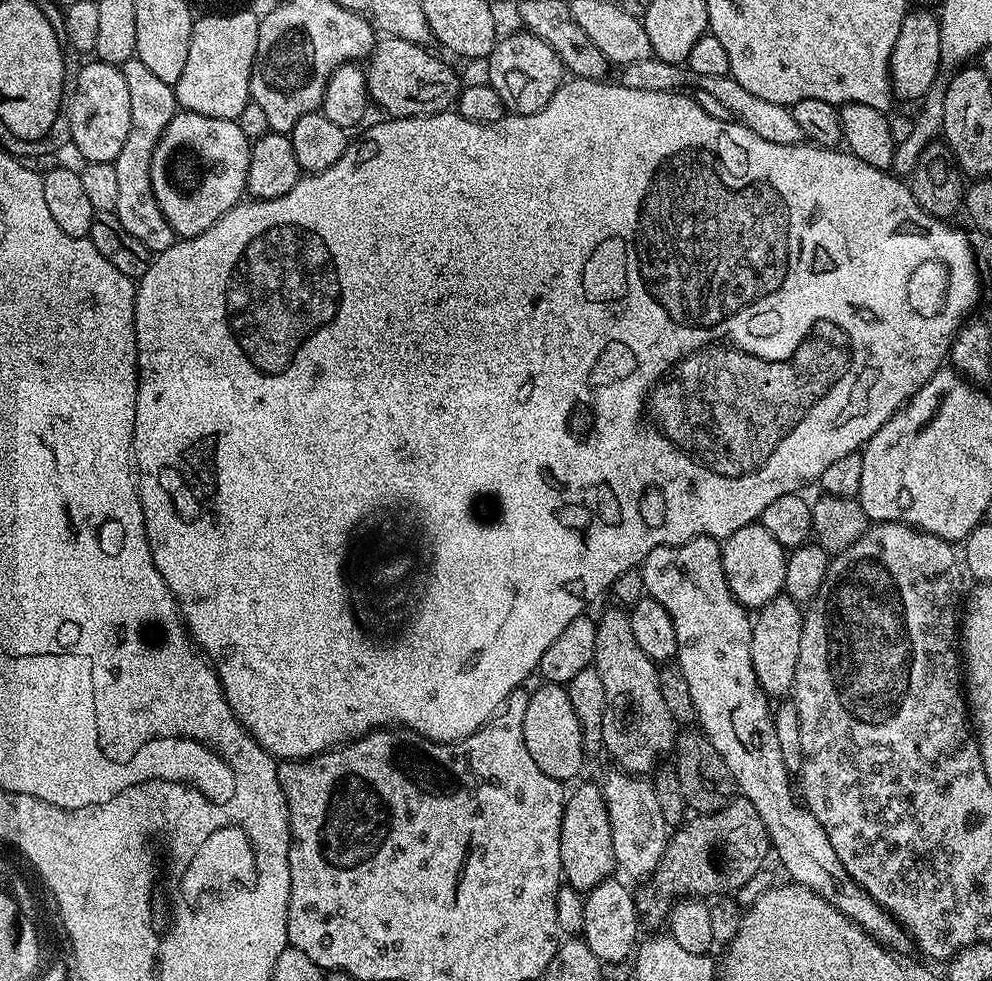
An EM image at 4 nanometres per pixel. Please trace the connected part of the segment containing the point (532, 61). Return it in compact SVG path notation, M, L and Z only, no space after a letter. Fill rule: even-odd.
M519 31L505 40L503 37L486 60L486 82L494 90L498 90L505 109L513 116L525 116L542 110L542 106L546 106L546 102L554 98L566 79L566 69L558 54L554 54L554 50L550 50L550 46L546 46L546 42L542 42L542 38L538 38L533 32Z

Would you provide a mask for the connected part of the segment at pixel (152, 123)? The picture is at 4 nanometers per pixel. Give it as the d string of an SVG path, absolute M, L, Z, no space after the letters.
M138 59L128 60L126 63L119 65L119 69L122 78L126 78L126 91L130 93L130 134L126 134L126 143L122 146L122 150L118 150L118 158L112 161L118 178L118 206L115 214L118 222L122 222L122 226L126 226L128 233L132 237L138 238L138 242L142 242L142 246L146 246L146 250L150 250L153 254L165 252L170 250L170 246L176 243L178 237L176 231L170 226L170 222L166 222L166 218L162 214L162 210L158 208L158 202L154 196L151 178L152 155L158 146L158 138L162 138L166 126L170 126L170 122L177 114L176 89L173 85L162 82L162 78L156 77Z

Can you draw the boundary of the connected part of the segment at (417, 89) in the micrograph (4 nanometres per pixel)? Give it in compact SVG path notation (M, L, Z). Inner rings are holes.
M384 36L377 39L371 56L366 61L368 95L371 103L384 111L388 118L432 116L436 112L449 111L460 94L462 80L448 64L428 53L427 47L406 42L402 38Z

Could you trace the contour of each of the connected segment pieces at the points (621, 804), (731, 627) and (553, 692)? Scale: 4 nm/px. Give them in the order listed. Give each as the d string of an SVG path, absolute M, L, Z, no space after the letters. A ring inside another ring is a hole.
M615 771L602 781L602 789L606 810L609 812L616 867L620 872L625 872L625 877L648 878L664 856L670 826L662 818L662 806L658 806L658 794L653 785L647 779L634 776L631 772Z
M696 536L685 544L667 544L650 550L642 565L645 593L662 602L662 606L666 606L666 614L670 614L674 622L674 634L678 634L675 663L686 678L686 686L690 686L690 698L694 701L699 727L714 750L722 754L722 762L730 766L739 795L754 802L754 810L758 810L768 831L768 843L774 849L774 856L784 863L788 871L787 879L826 898L830 906L846 914L850 922L866 930L866 934L874 937L883 948L890 948L897 954L907 953L907 948L910 948L908 933L885 908L878 906L878 902L866 894L866 890L862 890L862 886L858 886L858 882L854 882L854 878L850 878L850 874L846 874L846 866L842 866L838 854L834 854L834 846L830 846L826 830L822 830L818 818L814 818L807 806L798 802L797 793L796 796L792 793L792 784L788 781L790 773L786 762L782 762L782 749L778 746L778 730L774 730L774 708L754 674L754 662L750 662L753 617L749 609L736 601L726 582L721 547L721 541L713 540L711 536Z
M546 682L531 692L522 718L522 738L526 742L526 750L530 750L530 758L534 758L542 774L550 774L550 778L561 782L569 782L579 774L586 753L582 746L578 714L574 714L574 706L570 706L567 687Z

